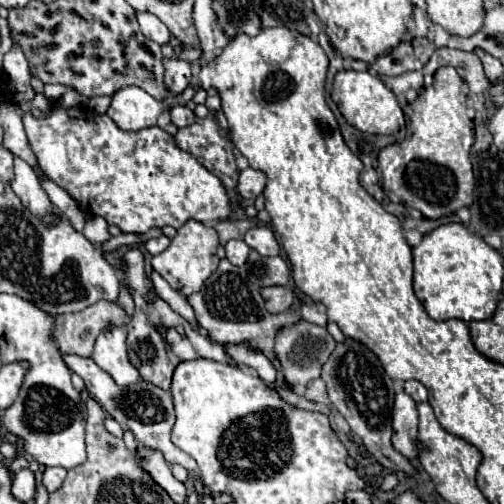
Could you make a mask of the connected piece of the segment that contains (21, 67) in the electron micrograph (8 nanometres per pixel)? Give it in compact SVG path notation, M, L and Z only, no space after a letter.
M13 43L11 51L5 53L3 71L9 75L15 99L17 101L33 101L35 91L29 85L29 79L31 79L29 63L27 63L27 59L25 59L25 55L17 43Z

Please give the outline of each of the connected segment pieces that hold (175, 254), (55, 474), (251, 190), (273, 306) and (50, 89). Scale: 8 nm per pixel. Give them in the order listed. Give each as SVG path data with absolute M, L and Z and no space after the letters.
M187 221L183 227L177 229L177 235L173 237L171 245L161 253L155 255L151 261L153 271L157 271L175 291L179 291L181 295L191 295L197 293L203 283L209 279L209 275L217 269L219 265L219 257L217 257L217 247L219 247L219 239L215 229L205 227L199 221Z
M47 467L47 469L43 471L43 485L47 487L49 493L53 493L53 491L57 491L57 489L63 485L65 475L67 475L67 469L61 469L61 467Z
M247 167L245 171L239 173L237 193L239 193L243 199L255 199L257 195L263 193L265 185L267 185L267 177L265 177L265 173Z
M263 287L261 295L265 299L265 307L269 309L269 313L283 313L287 309L291 309L293 305L293 291L291 287Z
M46 84L44 87L44 95L49 100L58 100L68 90L69 87L65 87L60 84Z

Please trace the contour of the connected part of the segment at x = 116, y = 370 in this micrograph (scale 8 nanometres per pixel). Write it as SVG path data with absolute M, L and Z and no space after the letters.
M111 325L95 341L95 351L93 351L93 361L107 371L117 385L131 385L139 379L137 369L131 365L127 357L127 333L125 327Z

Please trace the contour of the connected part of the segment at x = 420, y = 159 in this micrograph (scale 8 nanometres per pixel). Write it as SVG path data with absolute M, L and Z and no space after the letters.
M441 67L433 76L423 77L417 99L409 103L402 96L397 97L407 121L407 136L403 143L393 143L381 149L379 153L379 171L383 189L395 193L401 203L417 209L427 219L439 219L455 213L461 207L469 207L474 201L473 192L476 181L469 149L475 141L475 101L471 99L471 90L467 82L453 67Z

